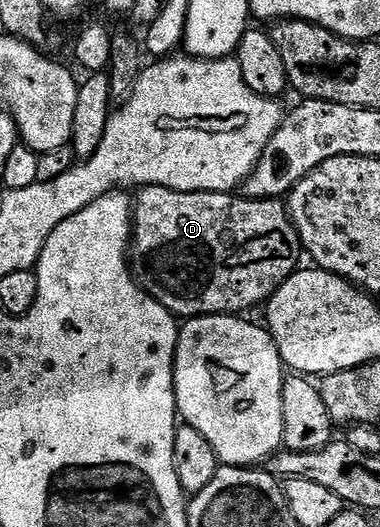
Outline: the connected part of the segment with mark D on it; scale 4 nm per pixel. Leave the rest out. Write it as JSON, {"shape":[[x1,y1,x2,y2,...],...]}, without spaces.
{"shape":[[147,185,137,193,134,232,128,250,132,272,138,284,175,318,245,314,245,309,269,302,270,296,295,273,300,265,298,260,304,257,300,235,281,200,256,201,234,193,181,193,159,185]]}

